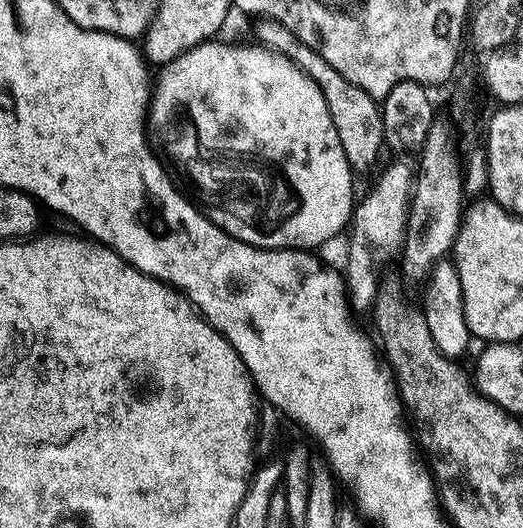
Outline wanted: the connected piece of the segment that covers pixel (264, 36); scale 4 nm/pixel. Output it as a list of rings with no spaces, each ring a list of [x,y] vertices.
[[[259,17],[254,26],[254,34],[259,43],[268,50],[275,50],[278,54],[284,54],[292,59],[296,65],[320,88],[324,100],[328,104],[328,112],[332,116],[332,124],[336,128],[336,136],[340,136],[340,144],[344,144],[344,156],[348,156],[348,164],[355,171],[360,172],[362,168],[370,165],[384,150],[384,139],[382,136],[382,112],[379,103],[368,92],[356,88],[324,56],[320,56],[308,44],[298,39],[291,27],[277,22],[269,17]]]

